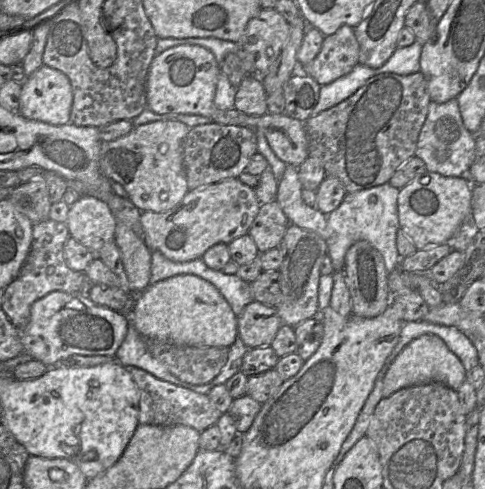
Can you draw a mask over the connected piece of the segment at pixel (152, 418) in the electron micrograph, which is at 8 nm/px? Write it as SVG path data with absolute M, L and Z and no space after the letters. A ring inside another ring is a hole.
M126 367L139 390L138 421L142 425L174 426L185 425L203 432L216 425L222 413L215 407L208 394L201 394L160 380L140 368Z

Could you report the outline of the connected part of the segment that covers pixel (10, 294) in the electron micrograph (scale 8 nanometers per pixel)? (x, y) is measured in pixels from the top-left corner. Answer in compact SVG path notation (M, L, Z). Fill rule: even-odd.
M51 219L34 224L29 253L16 278L4 289L2 307L11 323L19 330L26 327L30 319L32 304L53 291L86 293L89 281L84 272L70 269L64 259L64 245L70 237L65 223Z

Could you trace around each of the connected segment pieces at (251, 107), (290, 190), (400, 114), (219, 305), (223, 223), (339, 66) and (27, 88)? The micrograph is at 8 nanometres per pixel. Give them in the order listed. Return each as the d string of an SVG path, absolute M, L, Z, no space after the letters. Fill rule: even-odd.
M259 74L246 76L236 91L235 109L249 116L266 115L267 97Z
M287 165L282 179L278 182L276 201L291 224L313 231L326 241L327 215L306 205L302 199L302 190L298 168Z
M420 71L410 75L378 74L345 101L316 117L310 117L305 122L308 155L321 163L326 176L337 178L347 193L386 184L397 169L415 156L419 134L427 118L430 102L427 81Z
M192 274L167 278L137 294L130 322L144 339L184 346L230 347L238 336L237 316L226 299L213 284Z
M238 178L225 179L198 189L189 190L172 209L155 213L142 212L143 242L152 251L161 252L174 262L187 262L201 258L213 245L229 244L248 233L261 204L255 190Z
M342 26L333 35L324 38L317 57L305 66L298 66L321 86L349 74L359 64L359 44L355 28Z
M43 65L21 87L18 113L23 117L54 126L70 123L73 90L63 72Z

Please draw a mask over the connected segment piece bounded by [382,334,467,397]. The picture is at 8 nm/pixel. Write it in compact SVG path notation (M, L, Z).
M426 334L410 342L393 360L383 379L382 396L388 397L402 388L428 382L438 382L457 391L466 379L466 372L460 359L440 337Z

